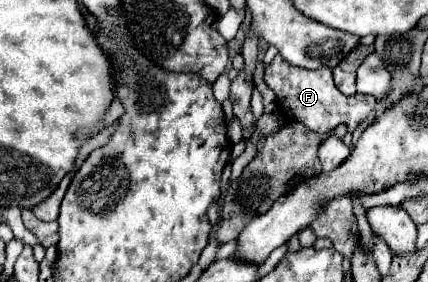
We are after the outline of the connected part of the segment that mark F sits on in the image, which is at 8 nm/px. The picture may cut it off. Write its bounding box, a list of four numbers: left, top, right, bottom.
[265,55,375,133]

